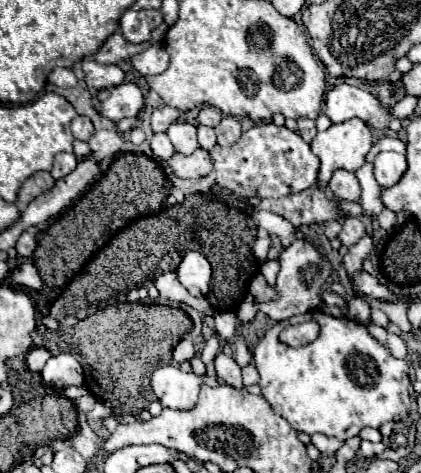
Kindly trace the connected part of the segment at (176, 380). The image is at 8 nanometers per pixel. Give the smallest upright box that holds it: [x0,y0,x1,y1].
[152,365,219,411]

